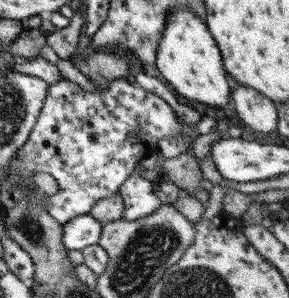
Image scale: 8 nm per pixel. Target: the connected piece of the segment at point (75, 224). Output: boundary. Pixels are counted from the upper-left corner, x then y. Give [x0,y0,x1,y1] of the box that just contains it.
[61,214,102,250]

